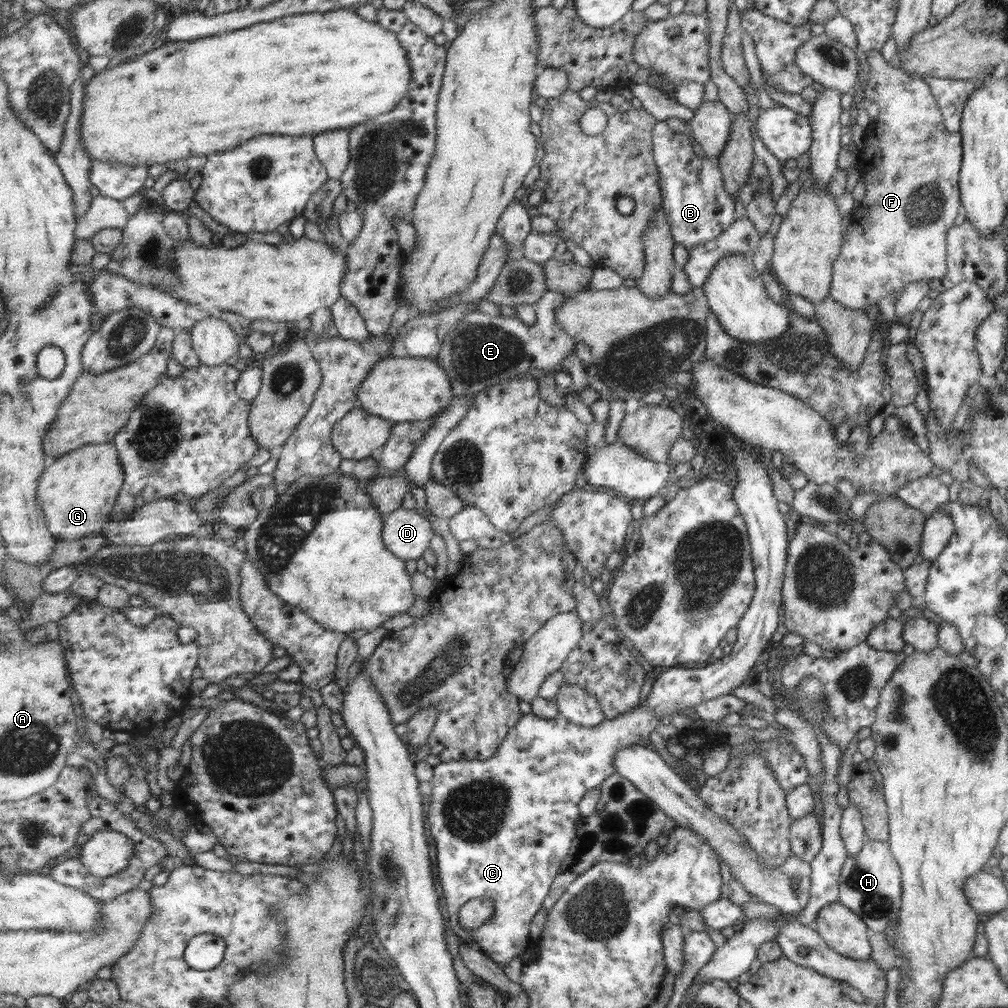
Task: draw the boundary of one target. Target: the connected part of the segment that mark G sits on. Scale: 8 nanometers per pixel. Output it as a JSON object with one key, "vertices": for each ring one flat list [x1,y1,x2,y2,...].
{"vertices":[[113,441,82,445,81,448,52,460,38,484,38,501,46,514,51,534,64,541,91,540,100,536,105,526,113,520,112,510,125,481,126,471]]}

